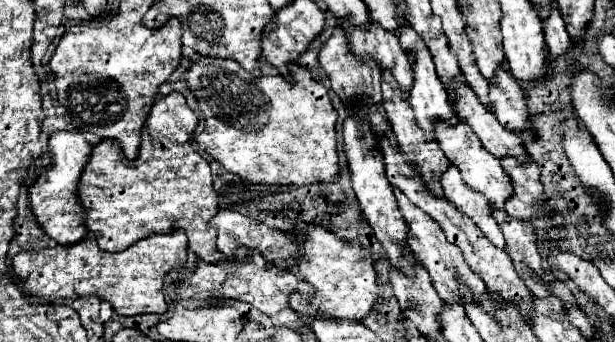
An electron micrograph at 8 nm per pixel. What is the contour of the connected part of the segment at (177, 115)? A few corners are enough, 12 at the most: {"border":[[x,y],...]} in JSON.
{"border":[[183,94],[151,106],[137,160],[93,146],[77,198],[103,250],[183,230],[223,258]]}

